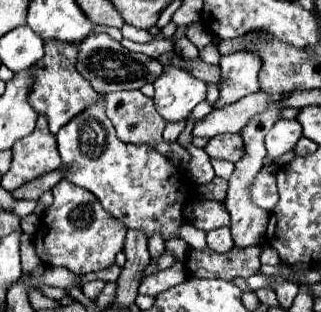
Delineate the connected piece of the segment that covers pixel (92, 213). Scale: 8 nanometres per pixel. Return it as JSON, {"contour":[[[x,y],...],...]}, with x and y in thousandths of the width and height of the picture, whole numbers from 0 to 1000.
{"contour":[[[187,577],[168,603],[168,654],[125,699],[125,731],[106,756],[112,814],[143,853],[193,853],[243,885],[343,859],[368,808],[386,801],[393,737],[312,660],[305,635],[231,590]]]}

